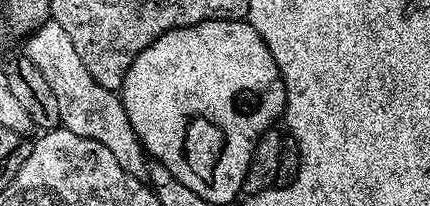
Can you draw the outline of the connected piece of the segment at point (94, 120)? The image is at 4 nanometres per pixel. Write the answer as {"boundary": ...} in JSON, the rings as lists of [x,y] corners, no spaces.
{"boundary":[[[52,19],[39,29],[33,30],[26,41],[24,55],[40,67],[40,75],[52,87],[52,95],[56,95],[56,103],[60,107],[61,128],[72,131],[84,139],[96,139],[96,143],[104,143],[112,155],[116,155],[116,163],[124,167],[133,177],[142,177],[148,169],[148,155],[138,140],[136,131],[128,119],[122,106],[121,96],[115,90],[100,87],[92,75],[88,75],[88,67],[72,47],[72,39],[64,32],[64,27]]]}

